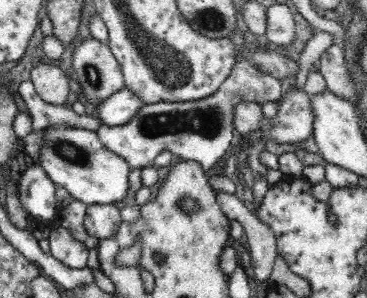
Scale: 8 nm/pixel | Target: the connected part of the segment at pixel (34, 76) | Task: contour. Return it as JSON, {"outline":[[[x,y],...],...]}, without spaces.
{"outline":[[[37,60],[30,63],[28,70],[30,80],[43,102],[51,105],[65,105],[70,90],[69,79],[63,72],[63,67]]]}

